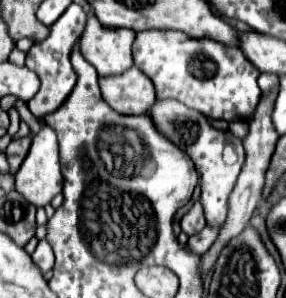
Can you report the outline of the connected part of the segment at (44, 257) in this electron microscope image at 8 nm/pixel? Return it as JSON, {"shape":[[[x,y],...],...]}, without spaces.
{"shape":[[[40,240],[40,242],[38,242],[38,248],[34,250],[32,260],[34,260],[34,264],[36,264],[42,272],[52,270],[52,266],[54,266],[54,252],[52,252],[52,248],[50,248],[50,244],[48,244],[46,240]]]}

